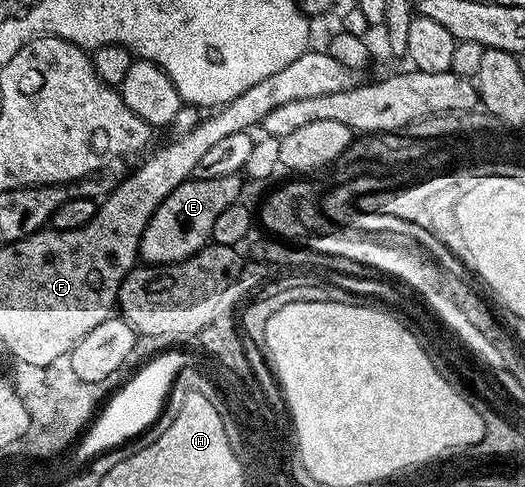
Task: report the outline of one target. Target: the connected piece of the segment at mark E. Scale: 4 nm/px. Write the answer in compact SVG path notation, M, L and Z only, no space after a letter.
M227 175L213 179L191 178L187 183L178 185L162 205L150 217L146 229L140 238L139 258L148 265L167 265L180 263L196 251L209 246L214 221L231 203L237 202L240 196L240 175Z

